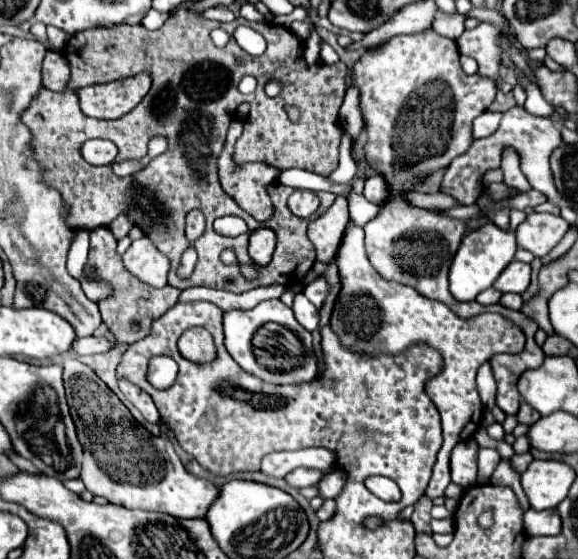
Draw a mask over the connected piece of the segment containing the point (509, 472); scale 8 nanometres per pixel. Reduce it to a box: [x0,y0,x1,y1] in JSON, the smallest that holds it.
[490,459,530,512]

